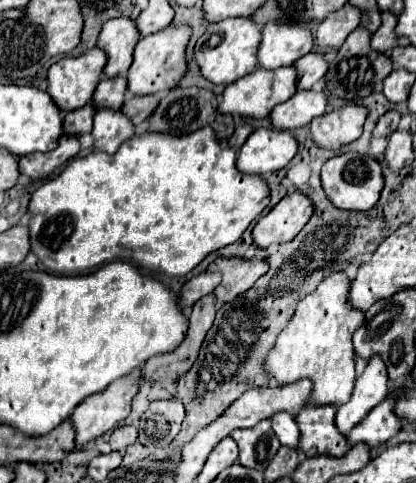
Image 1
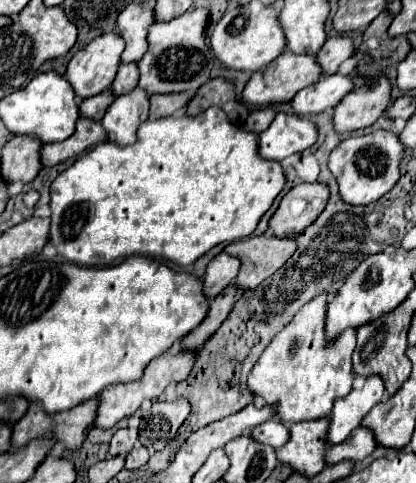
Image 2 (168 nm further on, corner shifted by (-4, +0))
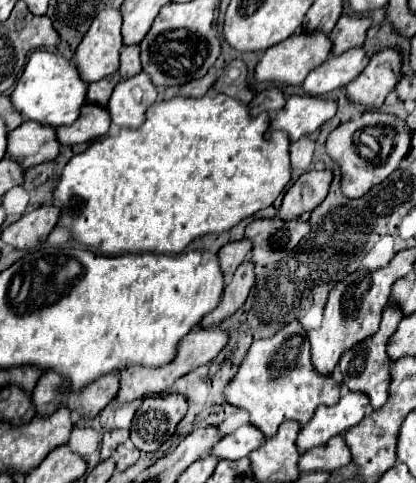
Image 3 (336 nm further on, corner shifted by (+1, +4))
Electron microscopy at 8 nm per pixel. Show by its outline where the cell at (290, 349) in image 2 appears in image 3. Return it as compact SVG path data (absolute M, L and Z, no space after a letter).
M291 321L277 335L255 341L249 347L235 377L223 391L223 397L229 405L245 409L249 413L249 423L257 427L265 439L271 439L283 421L305 425L319 405L335 405L339 401L339 387L333 383L333 377L319 379L319 375L315 375L307 335L297 321Z

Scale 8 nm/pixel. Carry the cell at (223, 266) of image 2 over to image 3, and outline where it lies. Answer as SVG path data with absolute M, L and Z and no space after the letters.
M241 239L241 241L233 241L227 243L221 251L219 251L219 259L221 259L221 269L223 273L229 277L229 273L235 273L235 269L243 263L245 255L251 251L253 243L249 239Z

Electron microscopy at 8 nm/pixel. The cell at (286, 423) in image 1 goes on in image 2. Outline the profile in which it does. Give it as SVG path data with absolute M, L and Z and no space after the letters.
M272 417L270 421L258 425L254 431L252 431L254 439L264 443L264 445L272 445L274 449L278 447L284 447L288 443L288 425L282 423L278 417Z

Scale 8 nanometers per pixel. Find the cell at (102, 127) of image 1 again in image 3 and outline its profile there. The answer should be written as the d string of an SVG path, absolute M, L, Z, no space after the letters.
M147 73L123 79L117 83L111 99L109 111L111 119L119 127L139 127L145 121L145 111L157 101L157 89Z

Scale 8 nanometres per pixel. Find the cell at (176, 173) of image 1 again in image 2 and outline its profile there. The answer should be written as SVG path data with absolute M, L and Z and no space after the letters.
M210 107L208 111L186 117L186 115L170 115L164 119L148 119L138 127L138 139L136 143L128 147L116 147L116 143L100 143L94 149L86 151L82 157L78 157L66 171L62 171L50 185L50 209L52 209L52 223L50 223L50 243L56 247L58 255L66 261L82 267L108 267L116 261L130 257L130 255L146 255L146 257L162 257L176 265L190 265L204 253L208 253L214 245L224 241L240 241L252 235L256 229L260 217L270 209L272 201L284 187L284 171L280 163L266 161L258 155L258 137L254 133L240 131L230 123L230 119L220 111L220 107Z

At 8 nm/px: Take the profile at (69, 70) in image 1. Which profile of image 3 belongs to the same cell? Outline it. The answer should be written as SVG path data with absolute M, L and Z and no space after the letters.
M119 9L99 11L75 53L75 63L83 75L83 81L93 83L115 73L119 69L121 47L123 37Z

